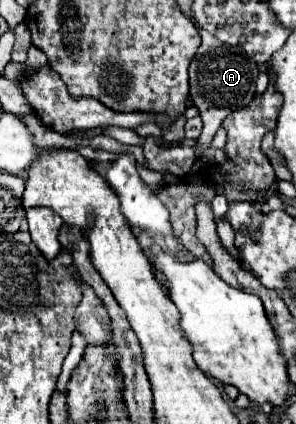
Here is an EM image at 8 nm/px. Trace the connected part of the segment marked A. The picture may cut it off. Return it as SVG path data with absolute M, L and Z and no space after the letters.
M200 30L200 36L202 36L202 44L190 64L190 98L204 122L204 130L198 138L198 144L204 148L210 148L210 142L218 132L222 120L230 112L234 112L238 106L250 104L250 100L254 98L256 78L260 68L258 64L254 64L254 60L250 60L250 56L246 56L242 48L224 44L206 30Z

